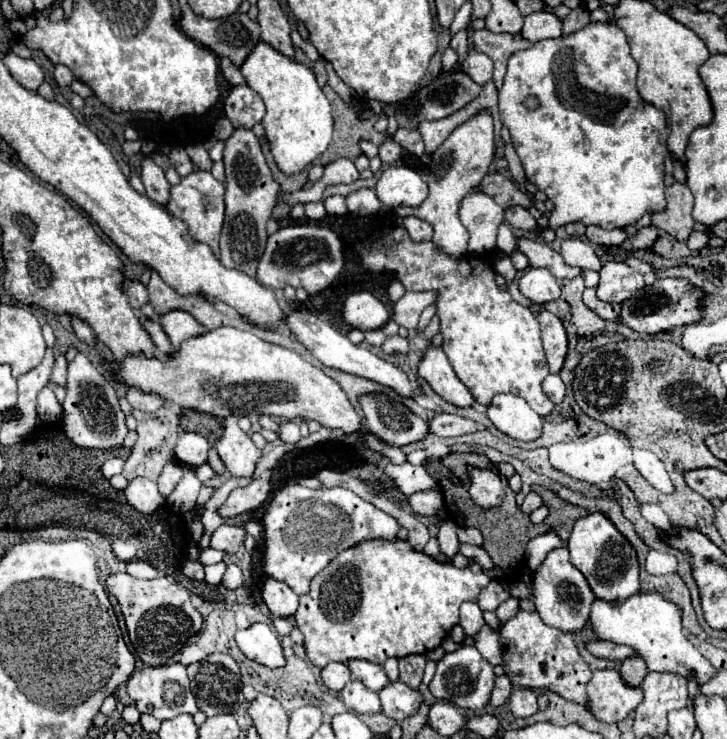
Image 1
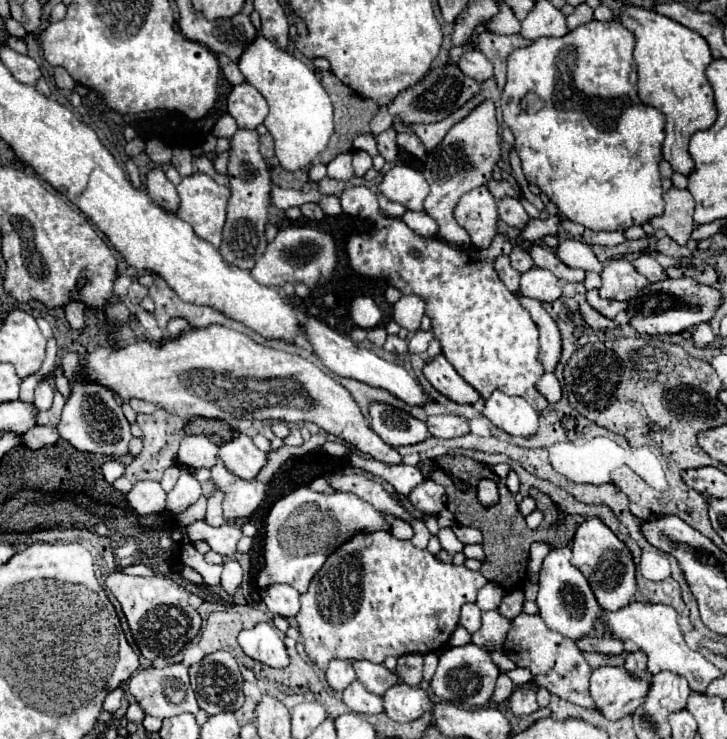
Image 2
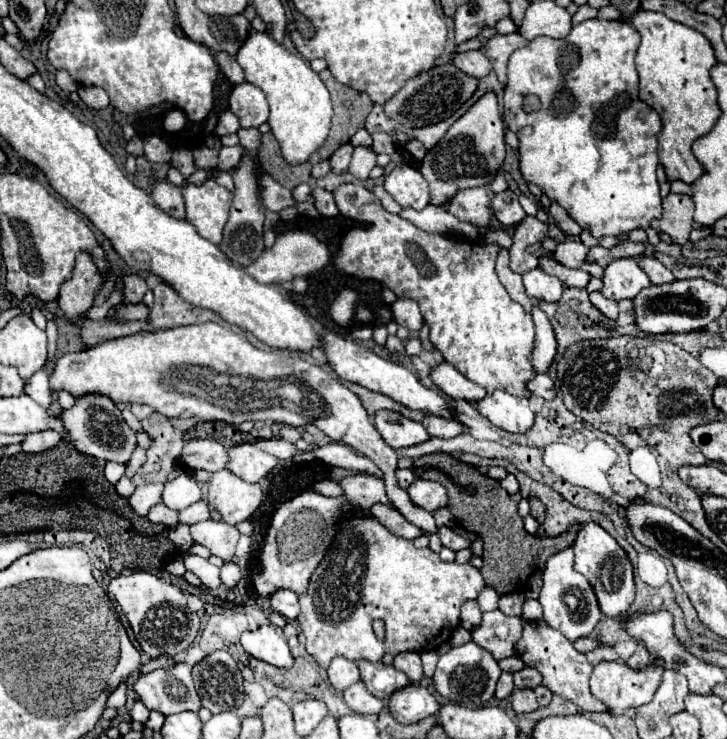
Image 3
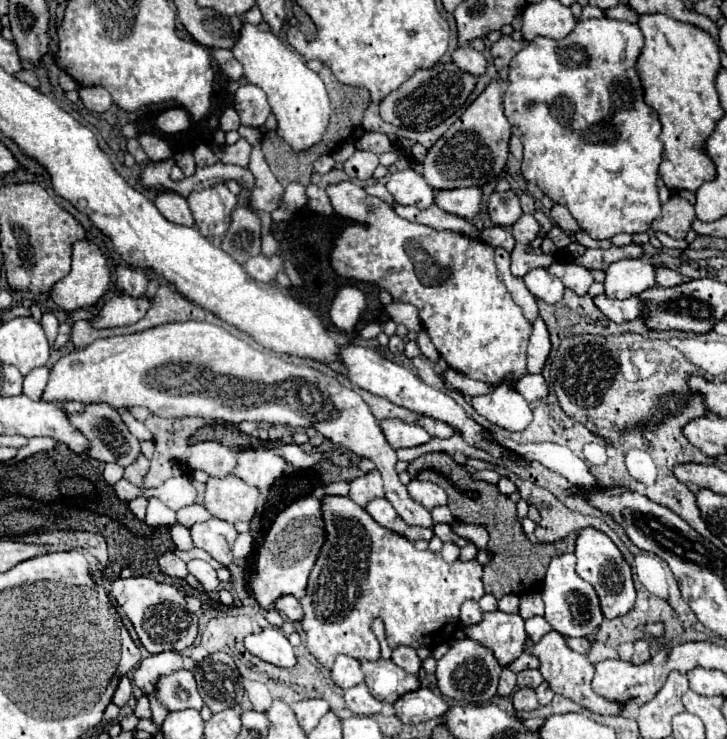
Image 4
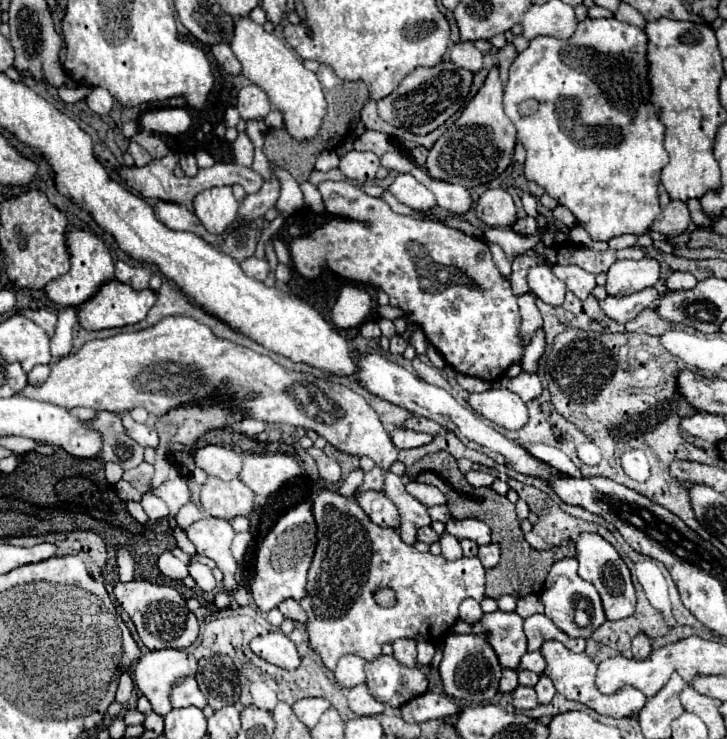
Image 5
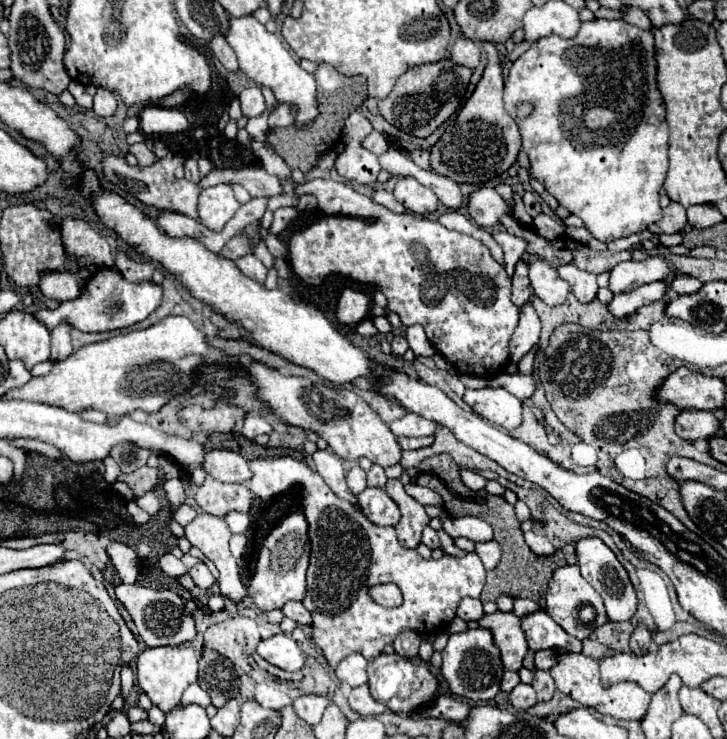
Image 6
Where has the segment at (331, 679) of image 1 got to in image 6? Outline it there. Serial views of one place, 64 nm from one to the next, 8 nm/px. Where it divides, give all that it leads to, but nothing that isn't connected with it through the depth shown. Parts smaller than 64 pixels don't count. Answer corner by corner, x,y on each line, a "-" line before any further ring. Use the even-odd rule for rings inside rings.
350,654
346,656
340,666
336,668
336,676
338,680
350,684
352,688
354,686
360,686
360,684
366,684
368,682
368,676
366,676
366,658
360,656
360,654

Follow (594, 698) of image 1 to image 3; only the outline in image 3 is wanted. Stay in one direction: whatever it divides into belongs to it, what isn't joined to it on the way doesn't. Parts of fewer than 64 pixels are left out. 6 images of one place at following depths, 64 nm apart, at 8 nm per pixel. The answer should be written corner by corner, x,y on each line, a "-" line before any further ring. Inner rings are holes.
618,660
618,662
600,662
594,668
594,674
590,678
590,690
598,700
608,704
608,710
614,716
620,716
630,706
638,708
638,706
648,704
652,700
652,696
656,694
658,686
662,684
662,674
664,674
664,662
662,660
658,660
656,664
650,664
646,668
640,668
640,670
630,668
622,660

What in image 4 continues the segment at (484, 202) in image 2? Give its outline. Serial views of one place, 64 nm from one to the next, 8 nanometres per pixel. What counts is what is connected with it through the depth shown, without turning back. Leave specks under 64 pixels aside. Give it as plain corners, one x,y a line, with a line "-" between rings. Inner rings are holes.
450,188
450,190
436,190
438,208
456,214
460,218
474,218
482,204
480,188

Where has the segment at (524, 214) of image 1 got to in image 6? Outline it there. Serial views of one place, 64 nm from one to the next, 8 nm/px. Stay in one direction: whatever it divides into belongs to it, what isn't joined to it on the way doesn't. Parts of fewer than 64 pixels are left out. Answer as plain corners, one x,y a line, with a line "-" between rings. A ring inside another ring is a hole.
480,188
468,196
468,212
478,226
492,228
500,222
500,216
510,210
494,188

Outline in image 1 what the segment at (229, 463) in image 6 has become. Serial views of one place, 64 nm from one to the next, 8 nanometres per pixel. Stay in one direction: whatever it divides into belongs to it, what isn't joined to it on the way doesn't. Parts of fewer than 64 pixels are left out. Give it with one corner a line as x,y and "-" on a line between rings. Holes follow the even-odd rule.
182,432
178,436
178,442
176,442
176,458
186,464
186,466
202,466
208,462
208,452
210,452
210,442
200,436
200,434
194,434
194,432

